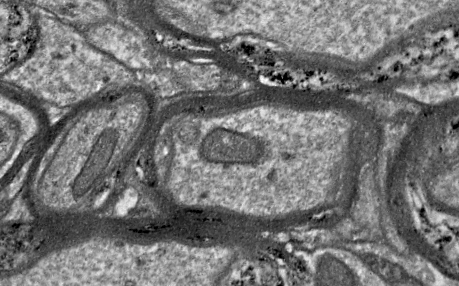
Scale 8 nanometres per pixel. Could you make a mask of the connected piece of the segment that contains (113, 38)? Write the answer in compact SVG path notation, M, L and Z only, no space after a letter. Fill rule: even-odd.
M106 21L83 31L92 46L111 55L127 68L135 72L154 70L153 49L137 26L127 28L118 22Z

